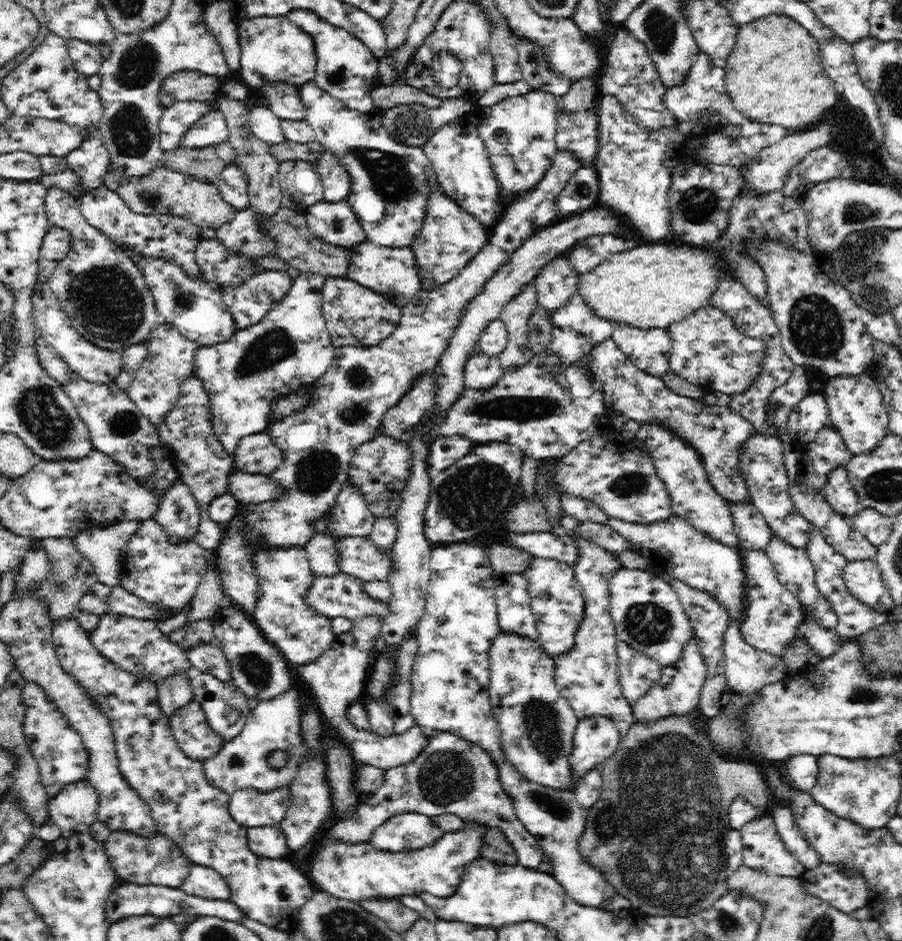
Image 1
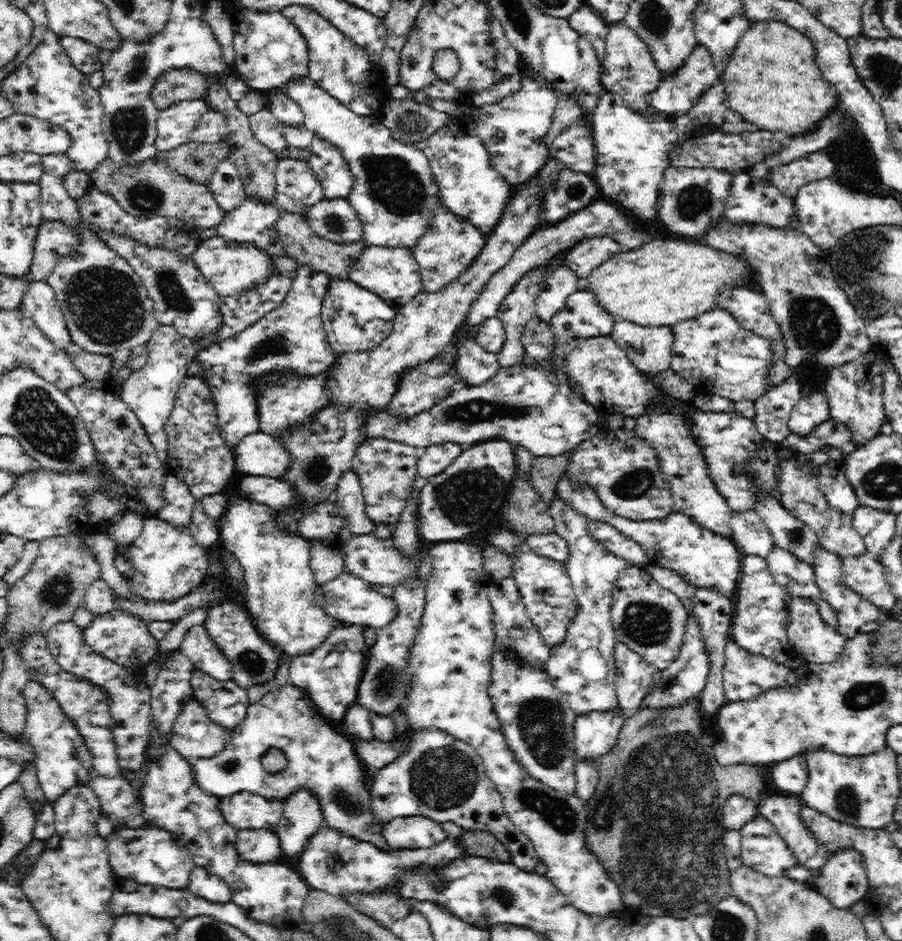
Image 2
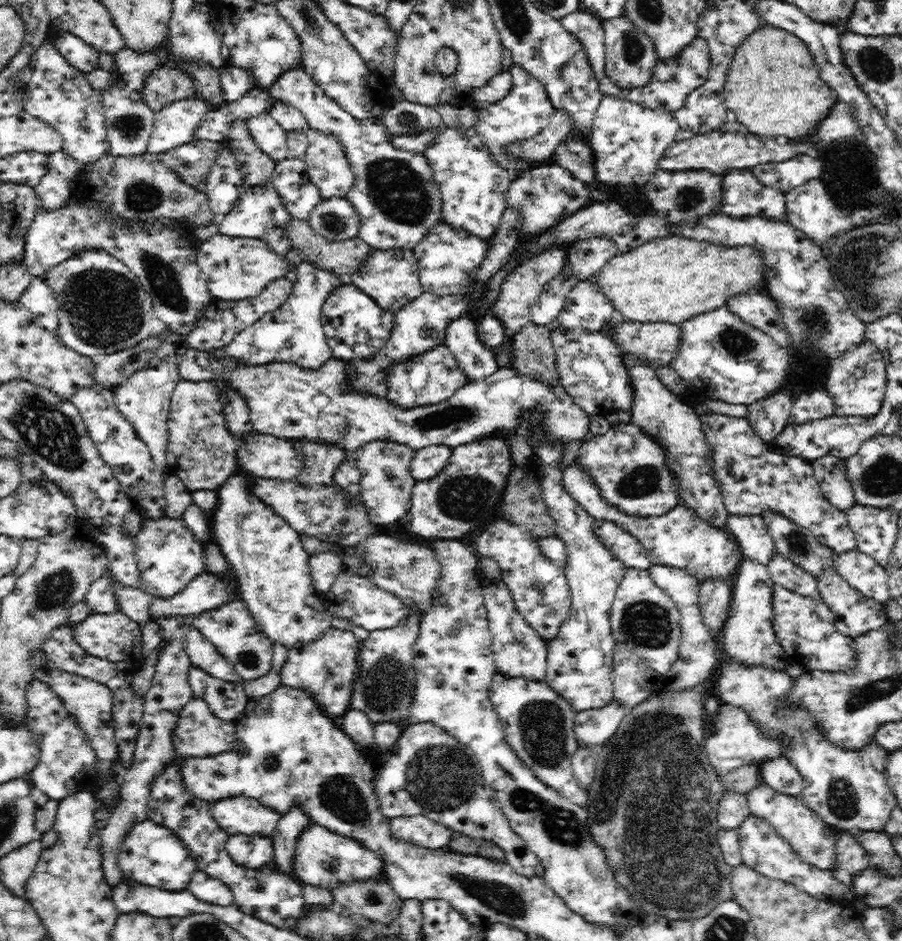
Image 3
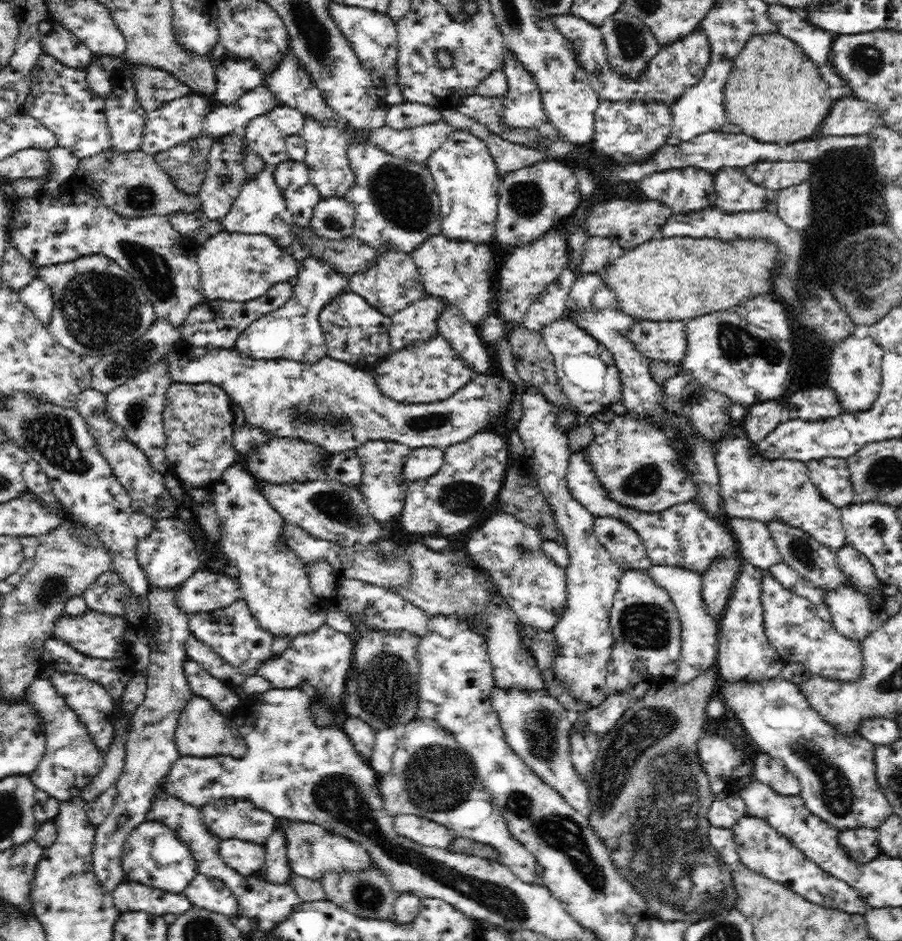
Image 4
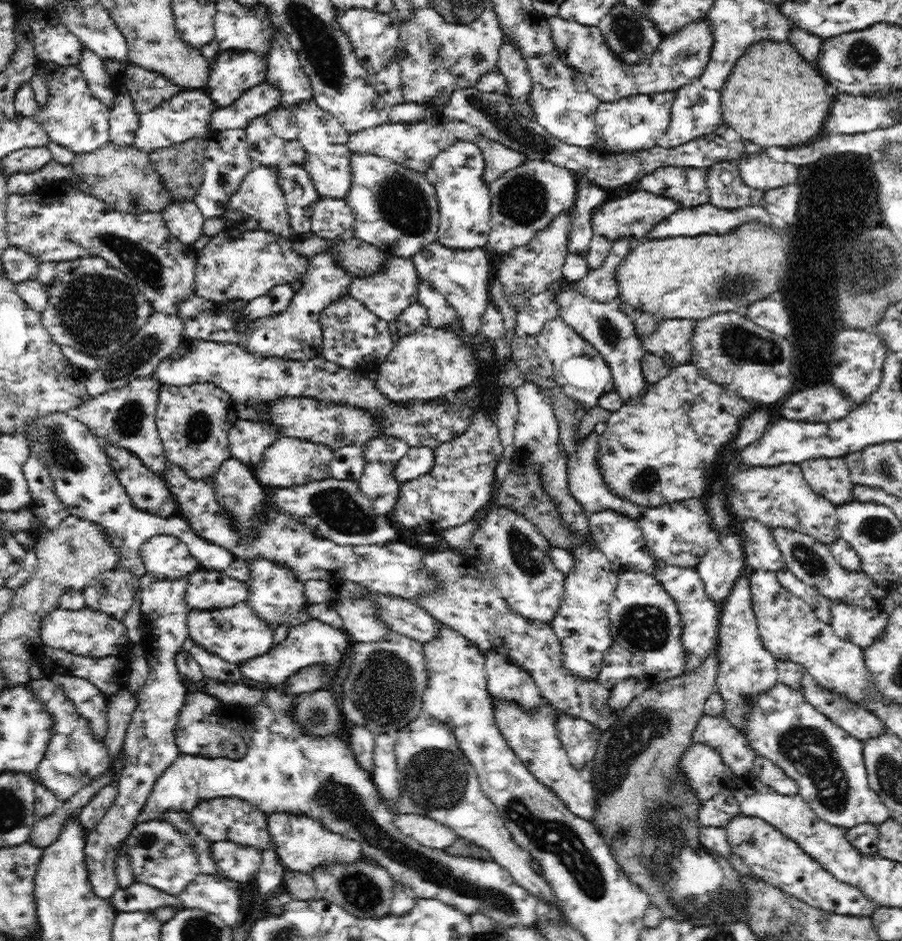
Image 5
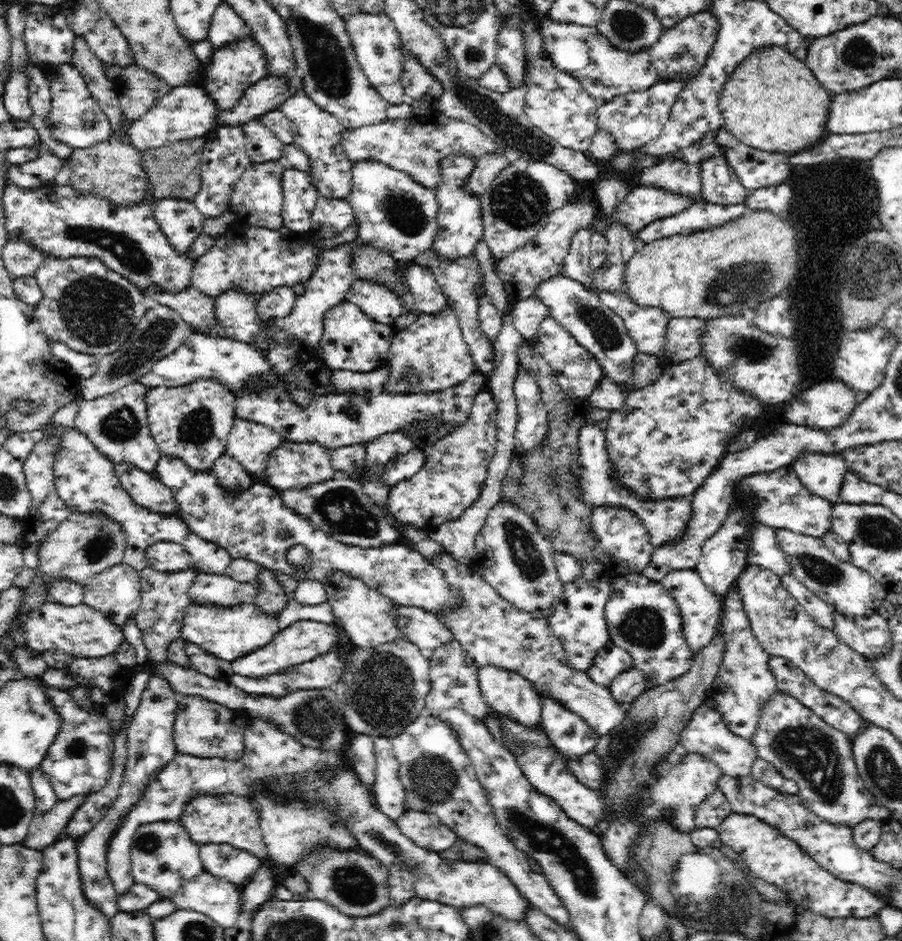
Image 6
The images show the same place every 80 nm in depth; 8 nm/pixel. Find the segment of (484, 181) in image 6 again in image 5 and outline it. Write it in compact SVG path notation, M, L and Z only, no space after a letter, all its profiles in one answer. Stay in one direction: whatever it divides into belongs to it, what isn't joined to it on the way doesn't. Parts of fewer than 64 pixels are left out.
M478 134L477 146L481 147L485 159L485 182L498 180L507 170L512 170L528 159L504 144Z

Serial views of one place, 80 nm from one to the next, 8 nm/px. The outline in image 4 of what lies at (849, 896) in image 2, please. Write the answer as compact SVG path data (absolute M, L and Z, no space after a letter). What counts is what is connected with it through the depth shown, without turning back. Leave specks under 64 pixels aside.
M861 828L848 829L839 835L840 845L855 861L864 864L878 856L877 830Z

